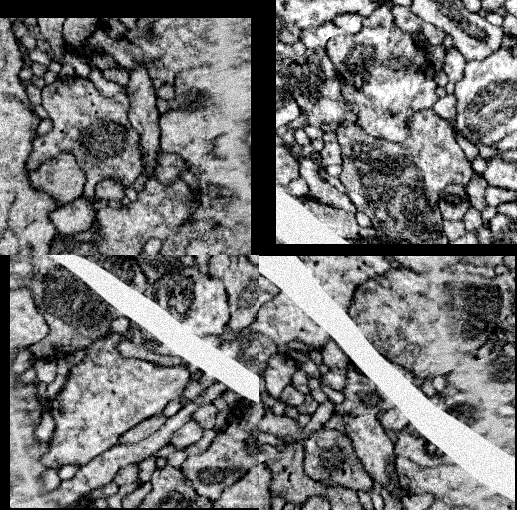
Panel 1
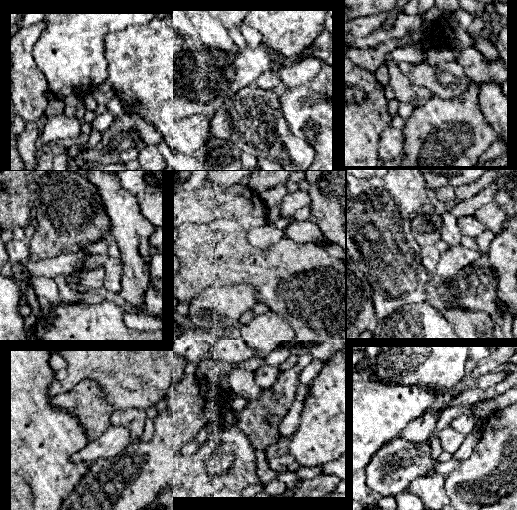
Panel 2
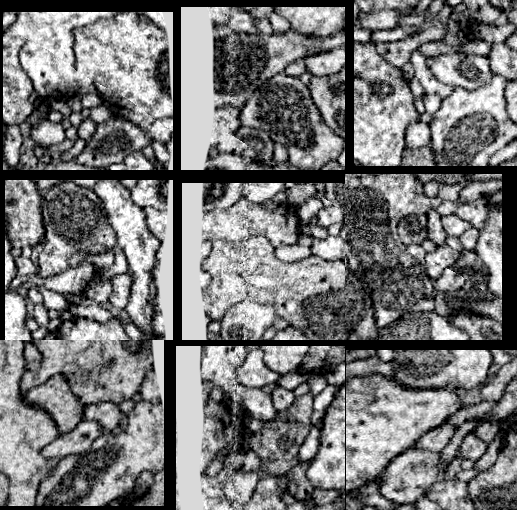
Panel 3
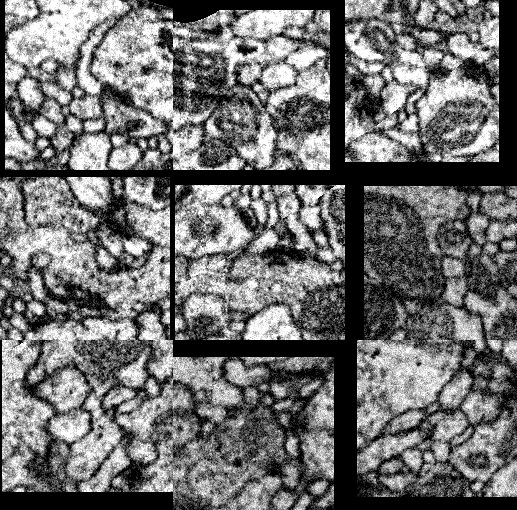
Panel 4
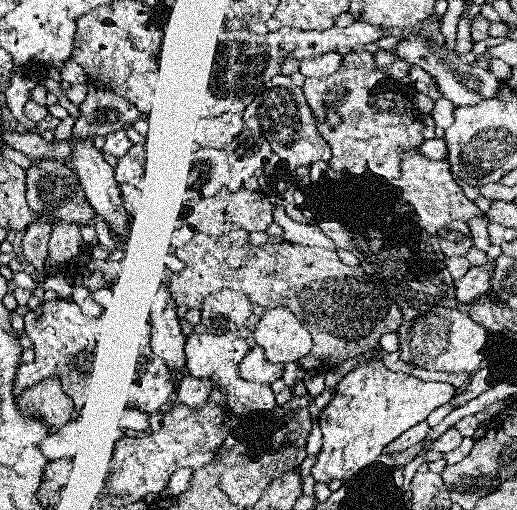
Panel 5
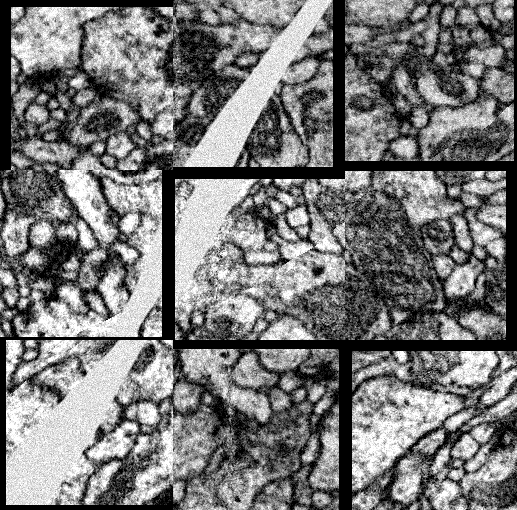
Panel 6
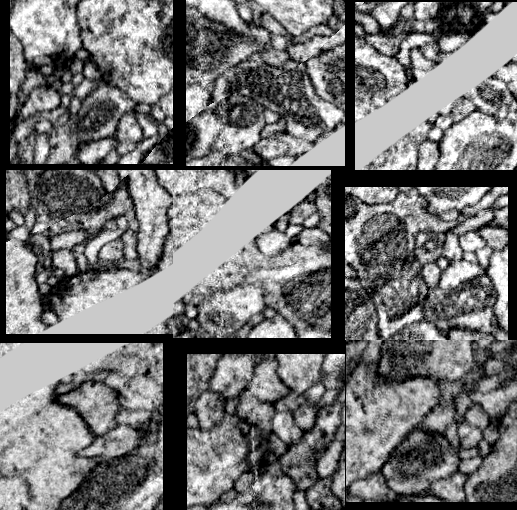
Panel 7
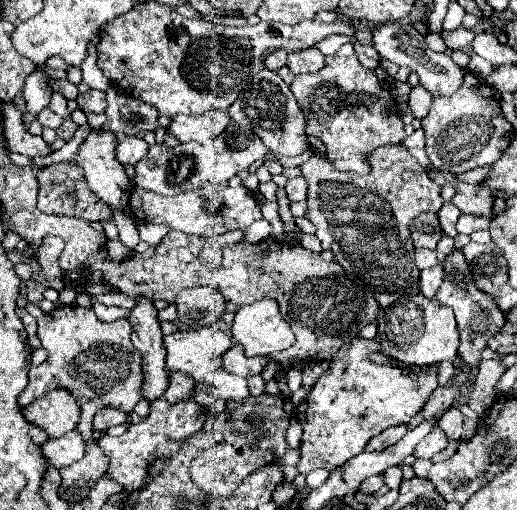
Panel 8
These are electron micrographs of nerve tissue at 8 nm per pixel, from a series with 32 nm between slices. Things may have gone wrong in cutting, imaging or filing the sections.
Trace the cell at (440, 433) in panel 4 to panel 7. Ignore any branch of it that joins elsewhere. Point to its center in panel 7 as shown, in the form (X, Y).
(469, 435)

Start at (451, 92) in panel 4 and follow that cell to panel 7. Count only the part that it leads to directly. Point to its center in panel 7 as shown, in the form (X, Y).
(476, 156)

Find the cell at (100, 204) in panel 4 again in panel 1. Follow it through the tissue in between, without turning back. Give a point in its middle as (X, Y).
(377, 453)

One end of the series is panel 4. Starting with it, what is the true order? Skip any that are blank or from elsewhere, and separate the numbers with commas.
4, 8, 1, 5, 6, 3, 2, 7

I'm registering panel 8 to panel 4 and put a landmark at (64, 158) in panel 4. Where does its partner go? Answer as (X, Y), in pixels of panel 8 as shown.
(69, 152)

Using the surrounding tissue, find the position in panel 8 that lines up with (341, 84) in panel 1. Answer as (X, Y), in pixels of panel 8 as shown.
(306, 121)

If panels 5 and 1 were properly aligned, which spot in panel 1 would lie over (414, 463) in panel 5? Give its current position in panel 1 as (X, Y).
(154, 454)

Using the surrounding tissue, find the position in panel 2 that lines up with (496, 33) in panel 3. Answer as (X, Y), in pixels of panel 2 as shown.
(468, 39)

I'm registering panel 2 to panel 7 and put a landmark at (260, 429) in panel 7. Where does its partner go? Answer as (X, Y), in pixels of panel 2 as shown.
(221, 387)

